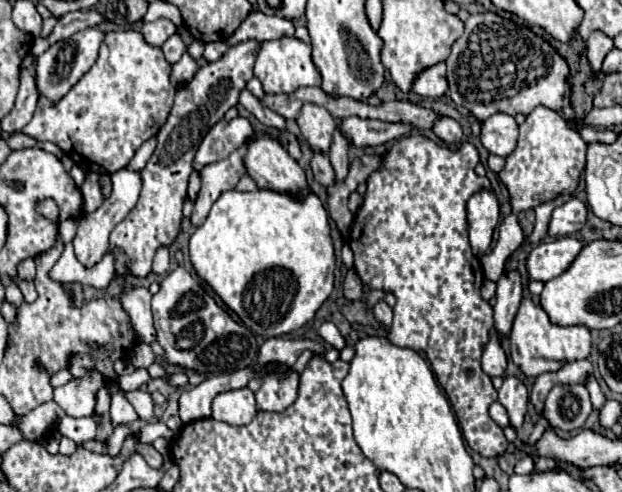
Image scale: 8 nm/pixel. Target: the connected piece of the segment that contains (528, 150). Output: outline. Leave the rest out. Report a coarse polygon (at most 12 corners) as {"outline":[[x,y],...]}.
{"outline":[[533,109],[499,173],[513,213],[573,193],[587,143]]}

